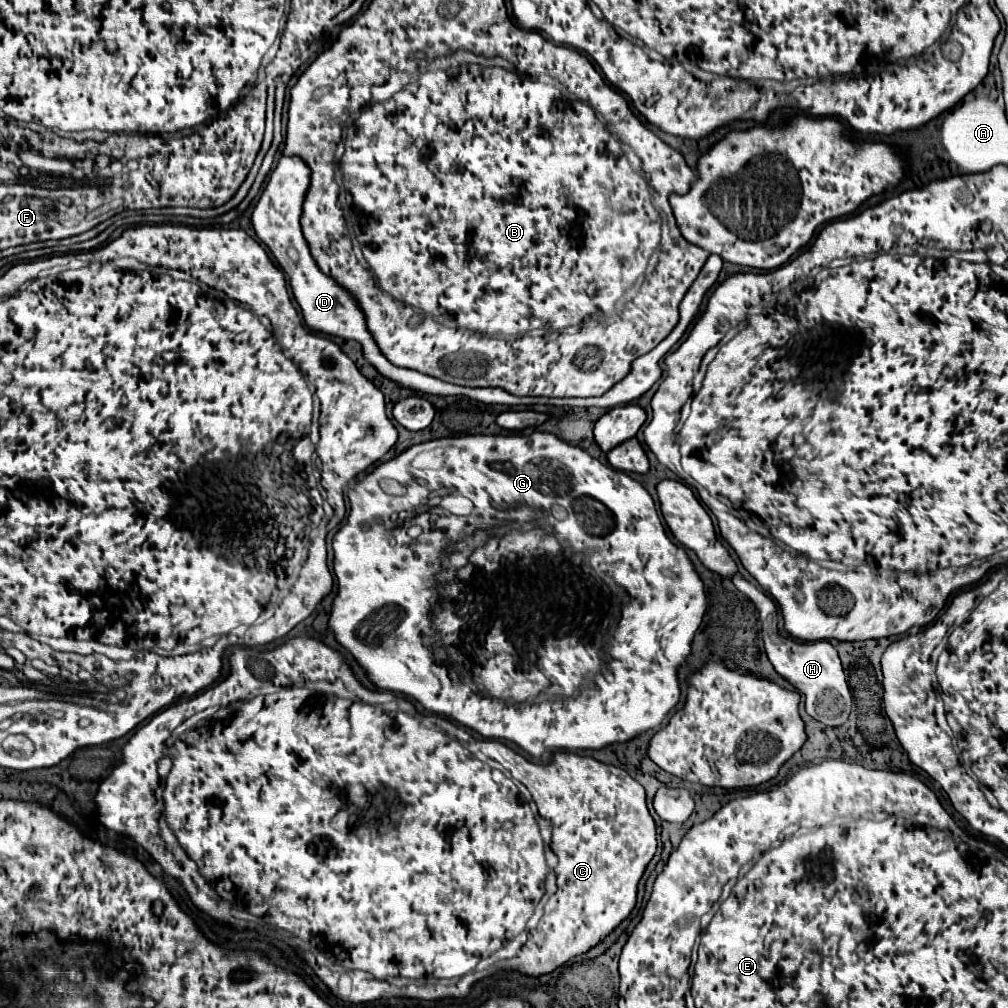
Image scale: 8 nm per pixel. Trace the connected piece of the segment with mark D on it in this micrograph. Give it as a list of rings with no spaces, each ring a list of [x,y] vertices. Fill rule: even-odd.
[[[282,156],[276,164],[276,168],[272,170],[266,188],[254,208],[252,214],[252,224],[256,230],[256,236],[270,248],[272,256],[276,258],[276,262],[280,264],[280,268],[288,274],[290,278],[290,286],[294,292],[296,302],[302,308],[304,320],[312,330],[318,332],[326,332],[326,334],[334,334],[340,338],[350,338],[362,344],[364,348],[364,356],[370,364],[374,364],[378,368],[378,372],[390,380],[396,380],[402,388],[410,388],[414,392],[420,394],[440,394],[440,396],[478,396],[480,402],[484,404],[506,404],[506,406],[532,406],[534,402],[538,404],[538,400],[542,402],[542,398],[518,398],[512,396],[500,388],[466,388],[466,386],[456,386],[456,384],[448,384],[442,380],[436,380],[432,376],[420,374],[412,368],[400,368],[394,366],[388,358],[384,358],[384,354],[380,352],[380,348],[376,348],[376,342],[372,340],[372,334],[368,332],[366,320],[364,320],[364,312],[360,310],[356,298],[342,286],[338,286],[338,282],[334,282],[330,276],[326,276],[318,264],[314,262],[310,248],[306,244],[306,238],[302,236],[302,228],[300,228],[300,216],[302,216],[302,204],[306,198],[306,190],[310,186],[310,168],[306,166],[306,162],[300,156]]]

